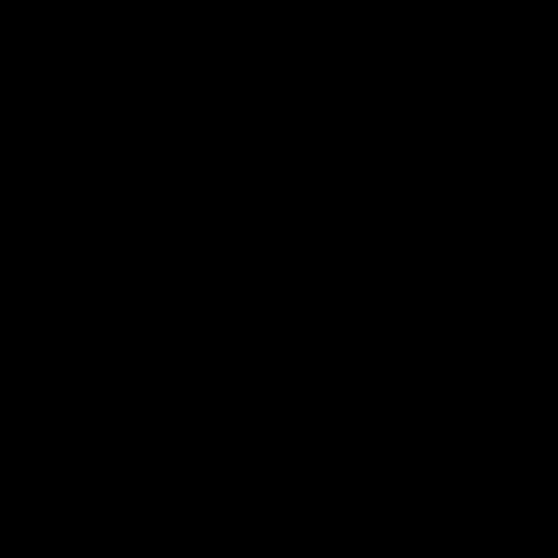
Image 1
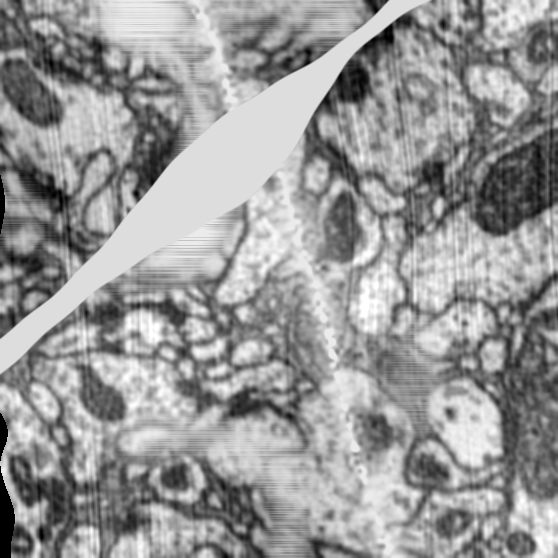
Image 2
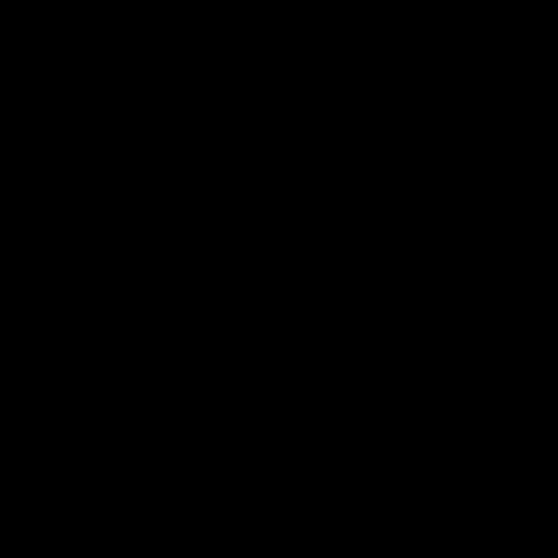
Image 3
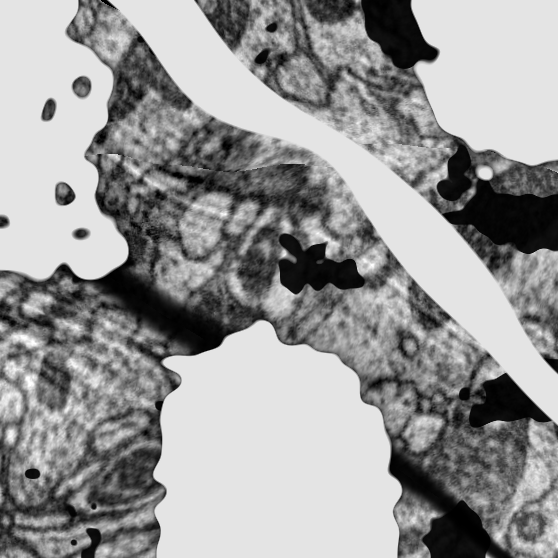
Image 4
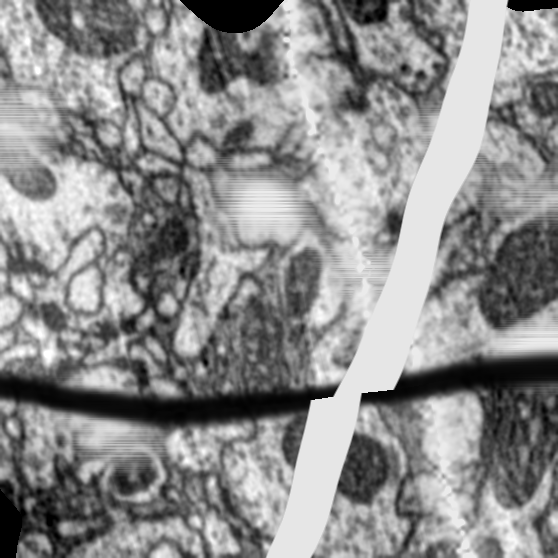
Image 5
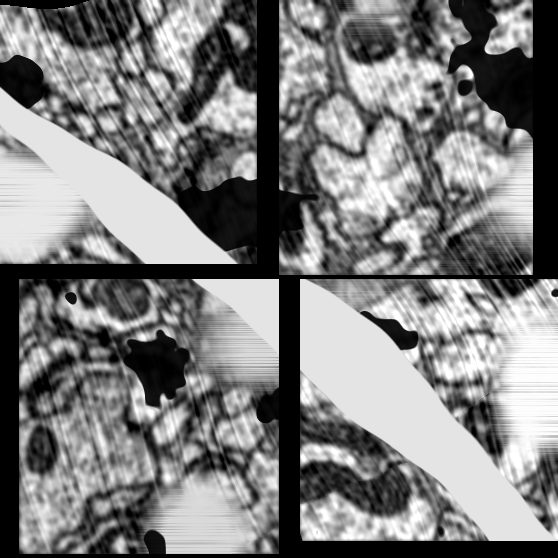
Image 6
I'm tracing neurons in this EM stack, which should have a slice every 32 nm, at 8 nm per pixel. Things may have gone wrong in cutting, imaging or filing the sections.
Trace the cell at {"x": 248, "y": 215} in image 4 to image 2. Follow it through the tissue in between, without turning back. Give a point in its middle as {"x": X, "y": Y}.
{"x": 317, "y": 178}

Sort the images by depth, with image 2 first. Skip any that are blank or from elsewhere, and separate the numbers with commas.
2, 5, 4, 6

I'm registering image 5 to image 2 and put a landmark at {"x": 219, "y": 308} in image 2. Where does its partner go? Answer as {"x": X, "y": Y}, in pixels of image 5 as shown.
{"x": 175, "y": 365}

